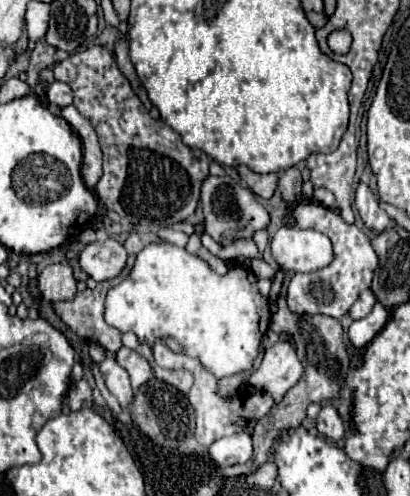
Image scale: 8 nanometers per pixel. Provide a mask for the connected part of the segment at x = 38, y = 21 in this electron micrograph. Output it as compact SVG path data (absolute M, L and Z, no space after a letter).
M30 1L28 11L26 11L26 29L28 29L28 53L36 47L38 39L44 37L48 29L48 17L50 17L50 5L48 3L38 3Z

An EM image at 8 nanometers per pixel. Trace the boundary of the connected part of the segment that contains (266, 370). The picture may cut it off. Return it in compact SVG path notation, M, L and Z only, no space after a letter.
M278 341L270 349L266 349L264 361L250 377L250 383L258 389L272 393L274 399L280 401L282 395L286 395L286 391L294 387L300 377L302 363L298 361L294 347L288 341Z

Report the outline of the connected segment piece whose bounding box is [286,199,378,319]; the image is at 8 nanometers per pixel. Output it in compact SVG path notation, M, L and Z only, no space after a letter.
M314 199L300 201L292 209L292 217L296 221L296 227L316 229L326 237L330 237L334 247L334 261L328 267L310 273L296 273L290 279L288 295L286 295L288 309L296 315L328 315L340 319L354 305L360 291L368 289L372 283L374 269L378 267L378 257L370 245L370 239L364 235L362 229L358 229L356 225L346 225L336 211L326 209Z

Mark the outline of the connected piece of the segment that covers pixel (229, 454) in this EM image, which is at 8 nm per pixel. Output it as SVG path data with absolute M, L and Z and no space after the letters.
M246 433L222 437L214 445L210 445L208 453L220 467L240 465L252 459L252 439Z

